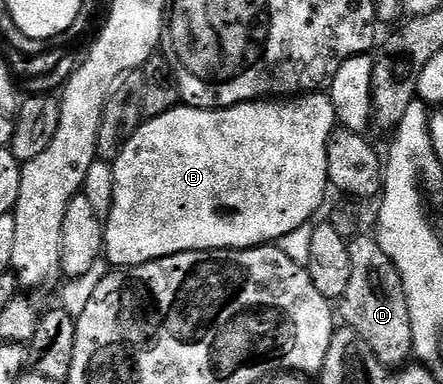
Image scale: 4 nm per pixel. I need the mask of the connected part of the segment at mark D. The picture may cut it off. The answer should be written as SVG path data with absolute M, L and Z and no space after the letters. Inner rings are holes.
M361 235L348 242L350 251L350 284L338 302L338 317L354 330L374 355L389 367L404 367L413 356L412 324L402 275L390 263L390 255L382 251L375 236ZM409 357L409 358L408 358Z

